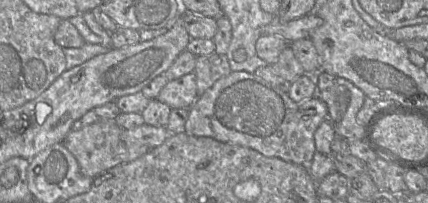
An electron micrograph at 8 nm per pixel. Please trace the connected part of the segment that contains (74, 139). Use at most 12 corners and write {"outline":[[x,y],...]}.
{"outline":[[115,120],[72,128],[61,143],[94,178],[149,151]]}

